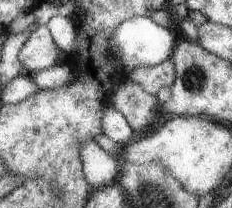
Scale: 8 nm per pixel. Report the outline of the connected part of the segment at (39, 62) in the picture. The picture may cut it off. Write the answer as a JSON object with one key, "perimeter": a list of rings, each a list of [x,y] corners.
{"perimeter":[[[45,25],[37,27],[31,33],[31,37],[19,49],[17,59],[19,59],[21,67],[23,67],[23,73],[27,73],[27,75],[57,65],[59,49],[51,41],[51,35],[49,35],[49,31],[47,31]]]}

